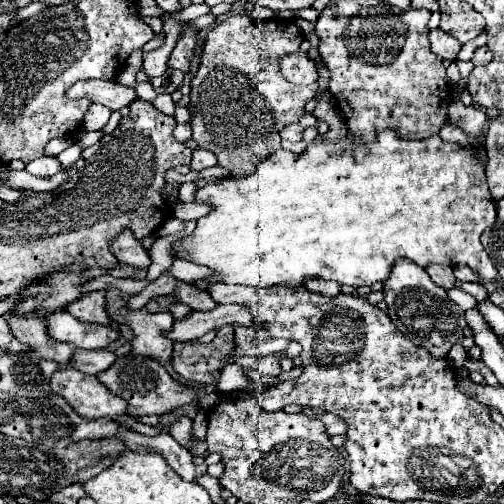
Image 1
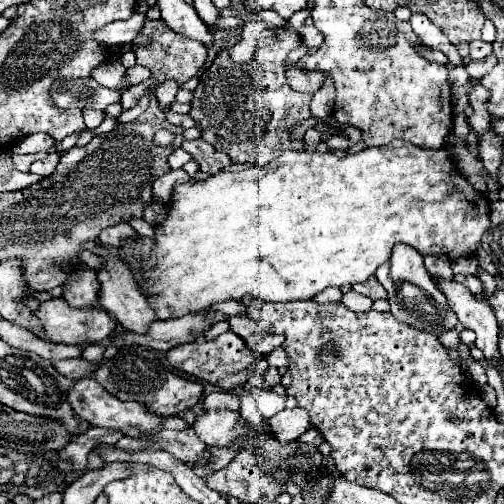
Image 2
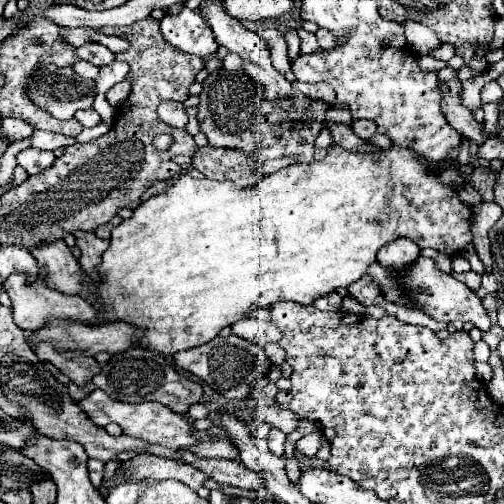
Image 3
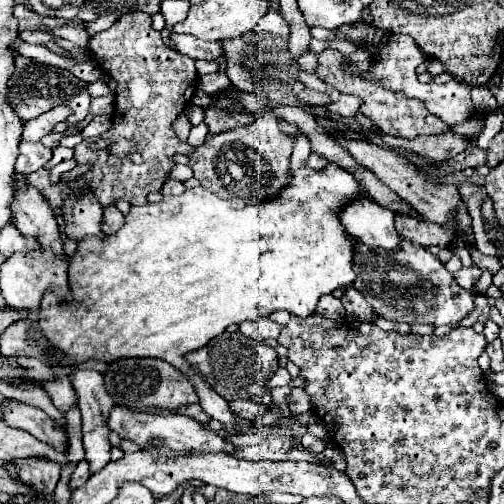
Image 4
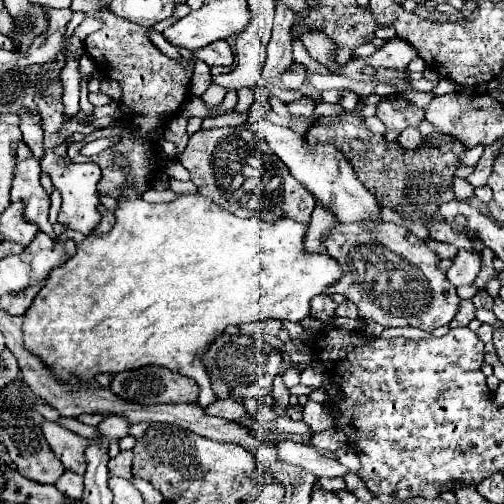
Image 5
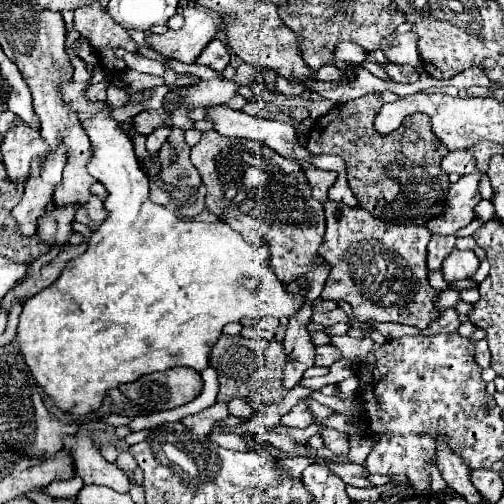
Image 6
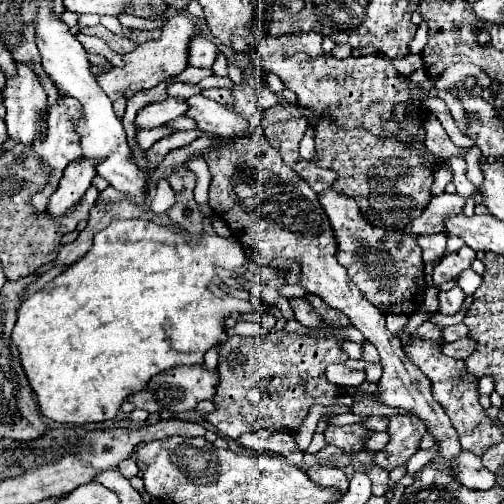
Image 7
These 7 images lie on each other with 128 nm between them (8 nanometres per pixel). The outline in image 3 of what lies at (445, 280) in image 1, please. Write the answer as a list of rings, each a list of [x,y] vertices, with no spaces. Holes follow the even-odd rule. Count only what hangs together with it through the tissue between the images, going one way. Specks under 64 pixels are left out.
[[[422,250],[422,256],[432,258],[434,264],[436,264],[436,268],[440,268],[442,272],[452,274],[452,266],[450,266],[450,258],[448,258],[448,256],[442,256],[442,254],[436,252],[436,250]]]

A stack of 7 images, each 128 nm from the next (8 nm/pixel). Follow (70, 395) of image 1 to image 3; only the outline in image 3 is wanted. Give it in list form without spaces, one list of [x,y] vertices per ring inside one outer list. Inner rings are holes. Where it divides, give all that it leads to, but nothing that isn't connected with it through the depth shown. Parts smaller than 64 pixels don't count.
[[[96,388],[86,398],[82,398],[78,402],[78,406],[100,428],[104,428],[110,422],[116,422],[126,436],[140,438],[140,440],[146,440],[150,444],[168,446],[168,448],[188,448],[188,446],[196,444],[196,438],[192,436],[192,424],[188,422],[188,418],[184,418],[176,412],[168,412],[168,408],[164,408],[158,402],[142,402],[142,404],[118,402],[118,400],[108,398],[108,394],[102,392],[100,388]]]

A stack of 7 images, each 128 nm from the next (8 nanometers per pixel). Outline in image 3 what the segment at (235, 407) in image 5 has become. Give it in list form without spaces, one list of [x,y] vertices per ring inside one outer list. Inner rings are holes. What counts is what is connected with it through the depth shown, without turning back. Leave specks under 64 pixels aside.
[[[271,406],[254,410],[254,418],[266,420],[272,427],[282,430],[284,434],[290,434],[296,429],[300,417],[291,410]]]

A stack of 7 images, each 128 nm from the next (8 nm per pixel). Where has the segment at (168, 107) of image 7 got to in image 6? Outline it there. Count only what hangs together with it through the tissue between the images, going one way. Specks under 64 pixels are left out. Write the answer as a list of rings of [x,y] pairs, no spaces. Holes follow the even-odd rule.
[[[212,78],[212,80],[202,80],[192,88],[180,88],[178,94],[166,94],[164,104],[178,100],[180,104],[190,104],[192,108],[198,106],[216,106],[216,104],[226,104],[230,98],[238,94],[238,88],[242,84],[224,80],[224,78]]]

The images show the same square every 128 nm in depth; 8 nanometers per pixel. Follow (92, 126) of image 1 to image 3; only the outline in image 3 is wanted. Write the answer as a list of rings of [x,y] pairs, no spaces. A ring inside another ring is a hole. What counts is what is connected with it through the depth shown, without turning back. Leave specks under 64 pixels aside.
[[[94,108],[76,112],[76,118],[78,118],[78,122],[80,122],[82,126],[86,126],[86,128],[90,128],[90,126],[96,126],[96,124],[100,124],[100,122],[102,122],[102,120],[100,120],[100,116],[98,116],[98,112],[96,112]]]

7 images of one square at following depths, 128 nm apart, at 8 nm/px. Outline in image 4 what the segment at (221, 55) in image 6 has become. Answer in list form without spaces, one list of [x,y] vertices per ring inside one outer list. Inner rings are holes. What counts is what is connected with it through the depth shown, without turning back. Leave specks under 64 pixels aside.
[[[170,32],[170,40],[180,54],[190,56],[194,60],[216,60],[218,56],[222,56],[220,42],[204,42],[204,40],[196,40],[196,36],[176,34],[176,32]]]

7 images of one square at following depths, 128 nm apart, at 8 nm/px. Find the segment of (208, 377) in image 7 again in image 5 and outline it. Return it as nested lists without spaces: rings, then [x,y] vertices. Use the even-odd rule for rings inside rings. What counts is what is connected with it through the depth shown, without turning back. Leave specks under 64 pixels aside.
[[[144,366],[144,368],[114,374],[110,390],[122,400],[136,402],[136,404],[180,404],[180,402],[196,404],[198,398],[198,386],[194,380],[180,376],[162,366]]]

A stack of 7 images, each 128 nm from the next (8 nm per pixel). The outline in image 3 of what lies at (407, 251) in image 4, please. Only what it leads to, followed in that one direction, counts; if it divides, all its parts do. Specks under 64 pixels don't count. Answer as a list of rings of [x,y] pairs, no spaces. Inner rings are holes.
[[[420,256],[416,260],[416,264],[398,278],[394,278],[392,272],[386,272],[382,266],[378,266],[378,262],[374,262],[372,268],[368,268],[368,274],[378,282],[382,294],[390,302],[396,302],[402,306],[418,306],[426,314],[430,314],[434,320],[440,320],[440,322],[454,322],[454,320],[472,322],[482,332],[488,332],[492,326],[490,316],[488,316],[486,308],[482,306],[482,300],[476,296],[476,292],[472,292],[470,288],[464,288],[462,282],[440,272],[430,258]]]

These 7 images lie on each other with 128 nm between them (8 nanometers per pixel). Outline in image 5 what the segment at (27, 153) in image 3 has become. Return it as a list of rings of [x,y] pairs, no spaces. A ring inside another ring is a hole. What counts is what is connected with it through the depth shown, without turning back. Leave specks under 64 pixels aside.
[[[18,112],[18,116],[22,118],[20,122],[20,130],[24,136],[24,144],[32,150],[36,160],[44,158],[44,132],[40,128],[40,116],[32,114],[32,112]]]

